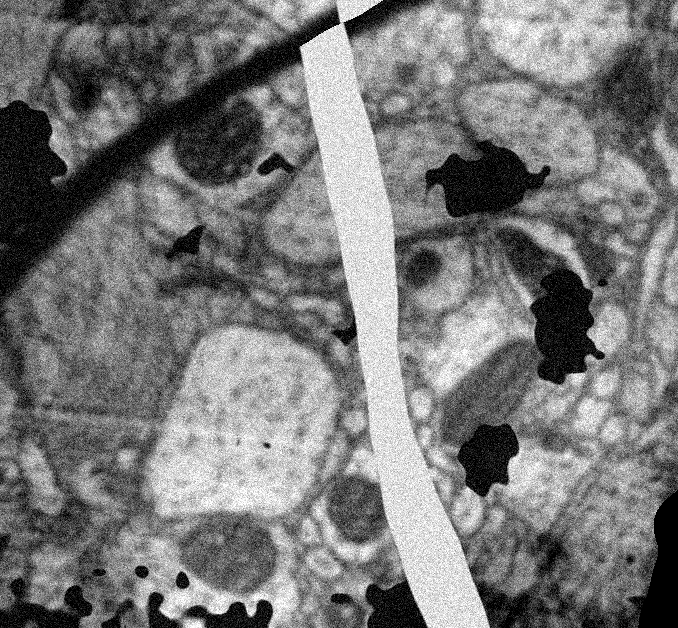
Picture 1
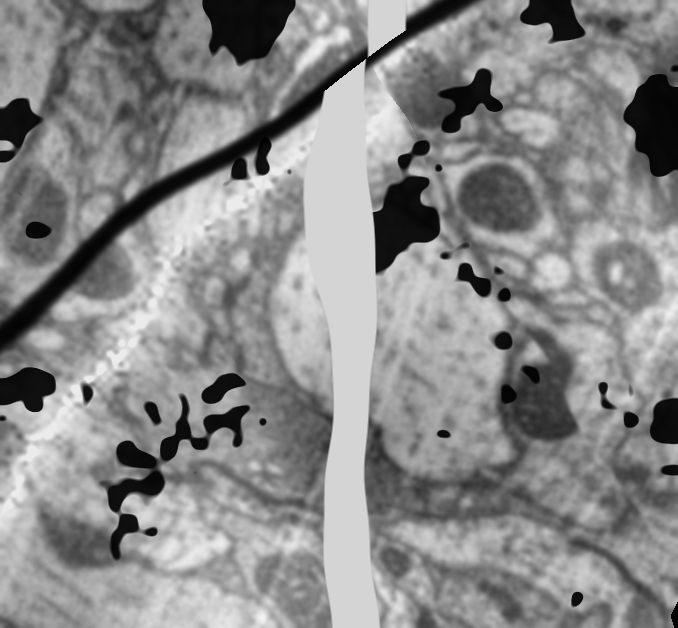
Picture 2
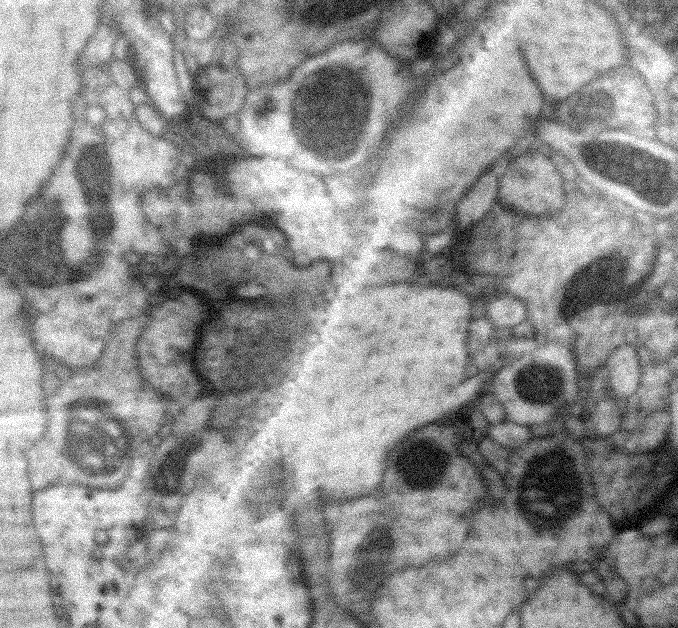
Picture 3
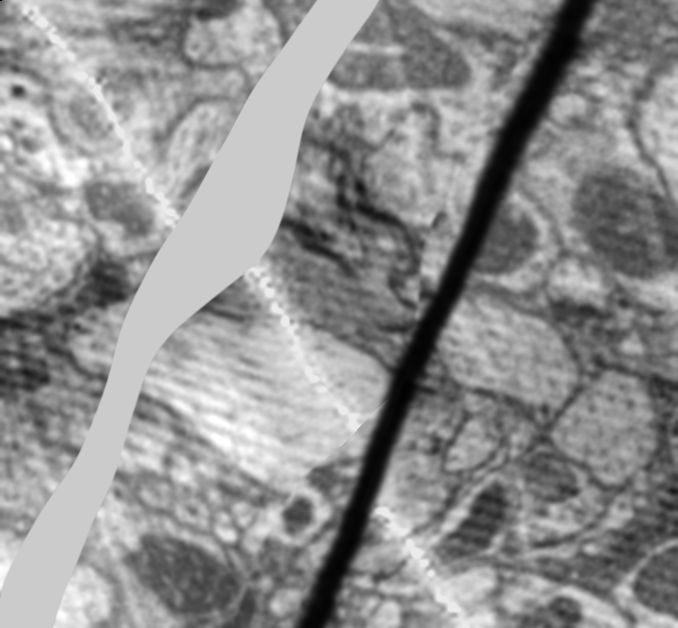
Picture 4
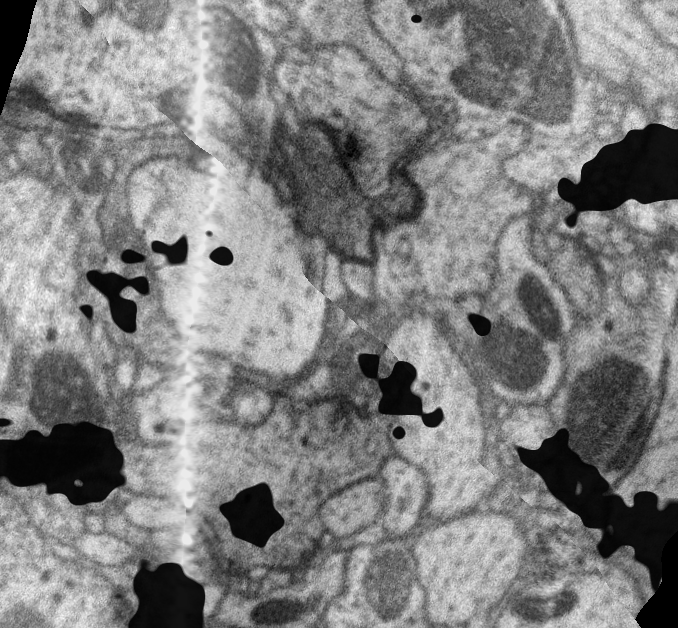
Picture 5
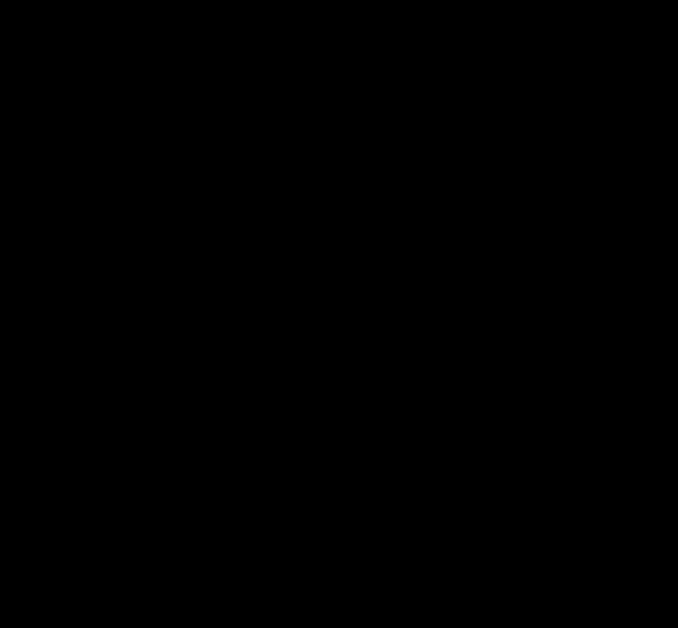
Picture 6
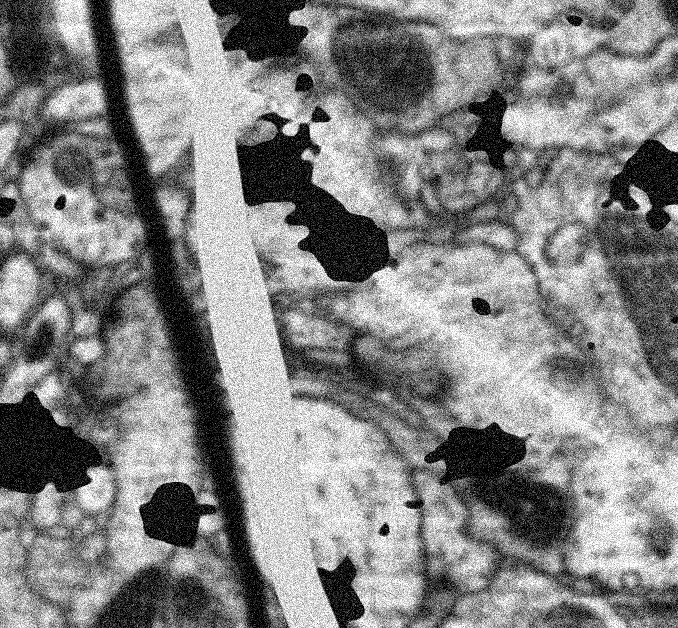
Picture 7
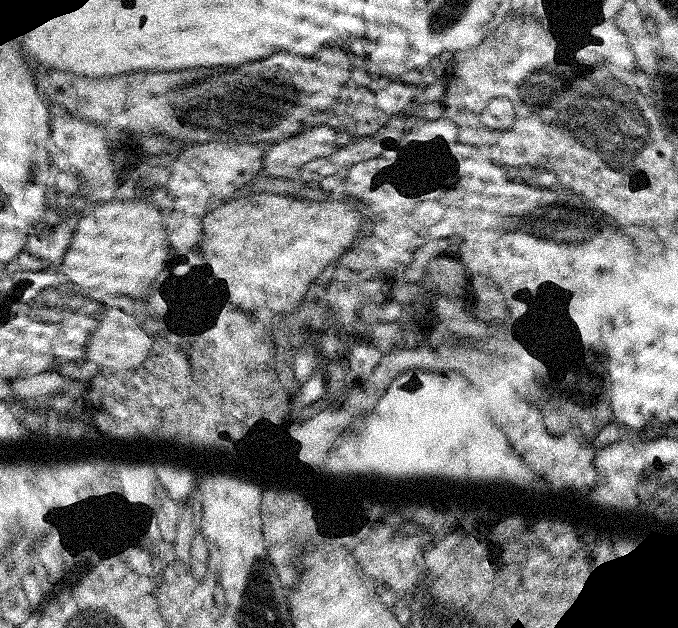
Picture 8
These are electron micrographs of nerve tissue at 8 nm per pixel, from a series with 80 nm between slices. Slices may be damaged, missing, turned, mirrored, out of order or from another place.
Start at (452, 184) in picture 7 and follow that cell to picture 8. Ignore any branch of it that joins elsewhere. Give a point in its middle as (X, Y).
(355, 108)

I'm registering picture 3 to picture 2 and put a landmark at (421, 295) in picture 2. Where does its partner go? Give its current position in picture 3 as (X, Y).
(419, 358)

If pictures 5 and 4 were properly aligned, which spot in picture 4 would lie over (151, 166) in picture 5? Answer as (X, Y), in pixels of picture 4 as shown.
(74, 324)

